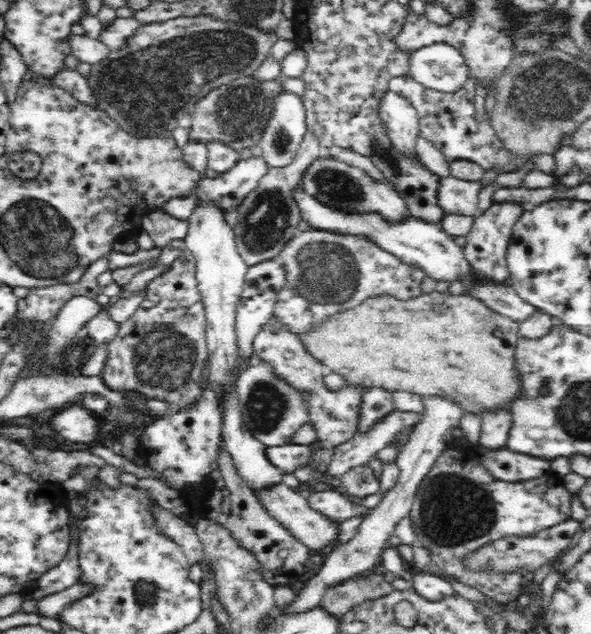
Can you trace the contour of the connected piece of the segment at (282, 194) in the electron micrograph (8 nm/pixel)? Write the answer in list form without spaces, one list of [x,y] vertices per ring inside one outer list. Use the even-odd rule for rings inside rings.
[[[306,128],[295,161],[287,167],[271,167],[258,182],[257,188],[250,192],[238,206],[238,224],[234,227],[235,242],[247,266],[256,262],[277,257],[284,244],[298,233],[296,204],[290,190],[300,184],[300,176],[323,154],[324,148],[315,133]]]

